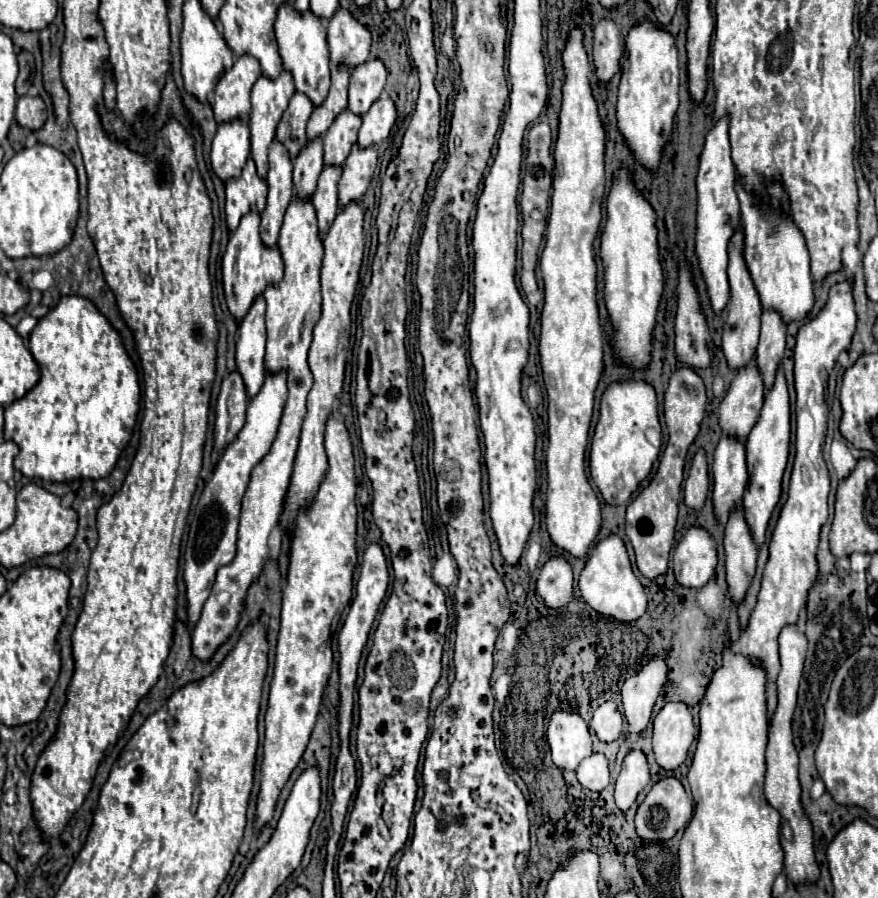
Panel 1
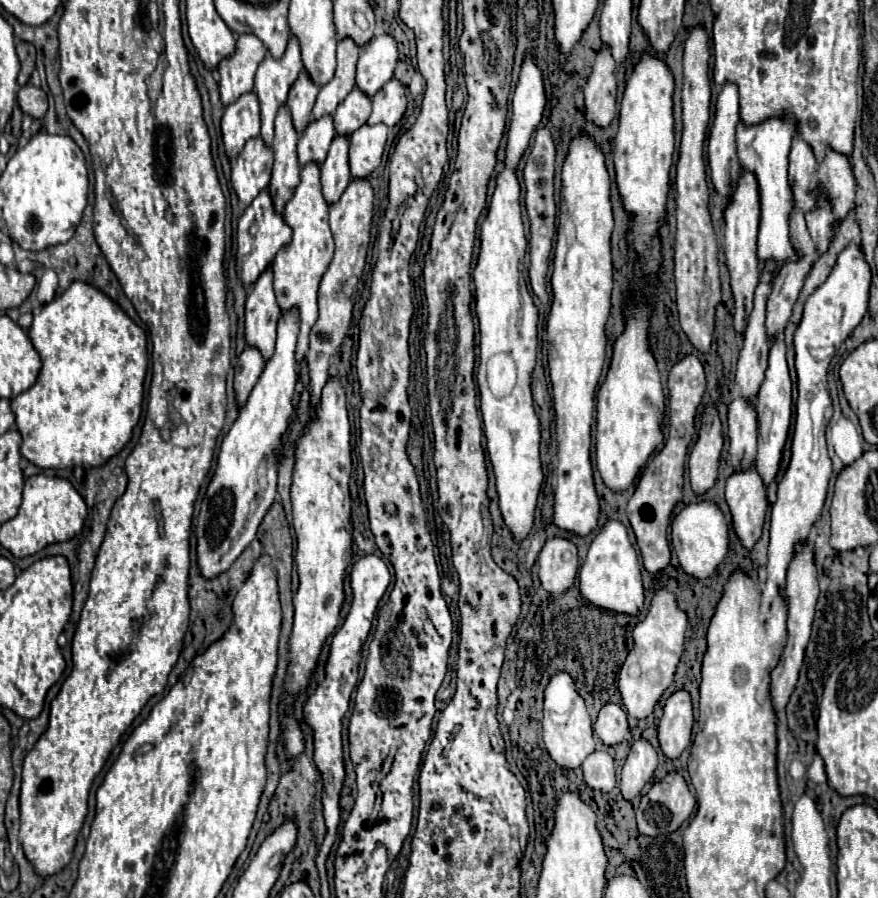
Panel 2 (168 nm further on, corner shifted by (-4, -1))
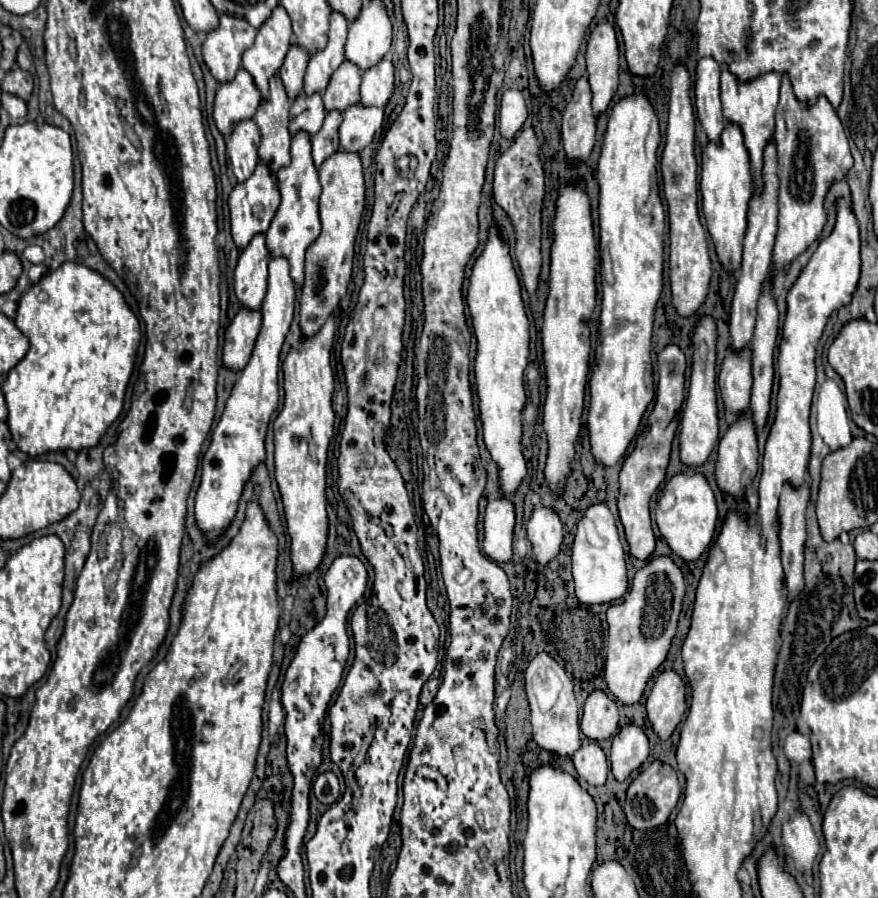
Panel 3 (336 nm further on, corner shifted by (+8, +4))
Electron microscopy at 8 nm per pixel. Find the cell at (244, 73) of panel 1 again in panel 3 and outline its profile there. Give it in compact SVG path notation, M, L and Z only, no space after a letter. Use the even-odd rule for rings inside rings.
M231 15L219 17L219 27L211 31L203 43L203 59L211 75L219 83L235 79L241 67L241 55L253 45L257 29L247 21Z

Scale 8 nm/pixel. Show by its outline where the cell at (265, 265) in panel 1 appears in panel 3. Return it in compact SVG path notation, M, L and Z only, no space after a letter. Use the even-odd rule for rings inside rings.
M259 163L257 169L253 171L253 175L245 181L239 183L231 195L229 195L229 211L231 211L231 233L233 233L233 241L237 245L239 251L243 251L249 245L249 239L253 239L253 235L265 233L279 209L279 191L277 191L277 181L275 175L269 173L265 163Z

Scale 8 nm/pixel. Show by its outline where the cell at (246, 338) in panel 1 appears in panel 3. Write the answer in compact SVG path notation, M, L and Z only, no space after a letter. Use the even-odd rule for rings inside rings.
M255 235L253 241L239 253L235 269L235 295L241 307L259 311L265 299L269 253L265 247L265 235Z

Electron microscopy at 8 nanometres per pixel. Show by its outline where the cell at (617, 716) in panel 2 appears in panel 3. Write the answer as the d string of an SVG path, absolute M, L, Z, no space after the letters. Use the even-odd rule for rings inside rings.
M593 691L583 707L581 731L595 741L609 739L617 733L619 711L615 701L611 701L603 691Z

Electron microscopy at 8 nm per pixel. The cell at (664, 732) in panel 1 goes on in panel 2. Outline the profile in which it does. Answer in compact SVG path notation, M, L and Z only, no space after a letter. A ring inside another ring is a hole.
M677 690L667 698L663 706L663 716L659 720L659 744L667 758L677 758L689 746L691 726L691 696L685 690Z

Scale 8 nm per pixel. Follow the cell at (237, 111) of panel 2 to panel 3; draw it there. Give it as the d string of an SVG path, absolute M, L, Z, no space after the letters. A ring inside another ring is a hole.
M239 69L237 77L229 83L223 83L217 89L215 105L213 105L213 121L221 135L231 135L233 127L243 121L251 119L261 105L261 93L257 91L253 77Z

